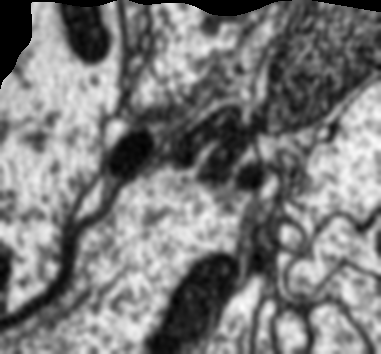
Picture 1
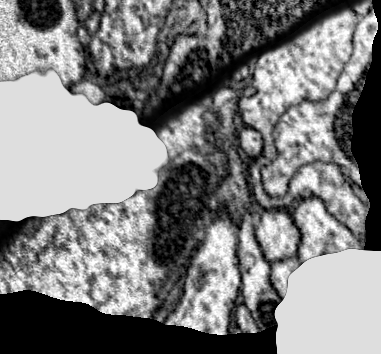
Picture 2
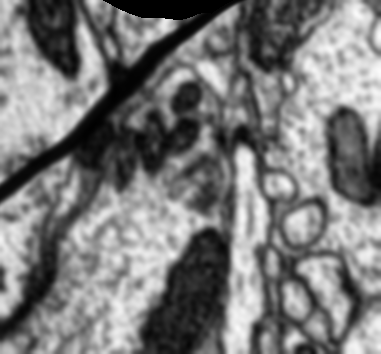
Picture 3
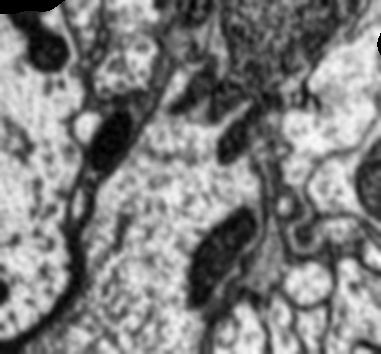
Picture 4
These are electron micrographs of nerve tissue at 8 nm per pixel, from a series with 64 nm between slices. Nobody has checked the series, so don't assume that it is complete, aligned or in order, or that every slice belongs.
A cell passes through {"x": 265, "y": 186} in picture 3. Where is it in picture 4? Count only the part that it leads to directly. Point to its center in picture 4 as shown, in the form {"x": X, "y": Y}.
{"x": 285, "y": 205}

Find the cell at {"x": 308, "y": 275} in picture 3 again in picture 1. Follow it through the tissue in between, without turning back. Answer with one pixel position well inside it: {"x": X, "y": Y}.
{"x": 337, "y": 344}

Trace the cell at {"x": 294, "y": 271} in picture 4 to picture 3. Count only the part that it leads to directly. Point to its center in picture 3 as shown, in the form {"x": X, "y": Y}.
{"x": 297, "y": 304}

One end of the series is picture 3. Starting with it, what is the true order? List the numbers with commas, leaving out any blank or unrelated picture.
3, 1, 2, 4

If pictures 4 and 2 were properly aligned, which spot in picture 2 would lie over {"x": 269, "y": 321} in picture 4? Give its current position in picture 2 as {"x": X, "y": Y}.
{"x": 244, "y": 268}

